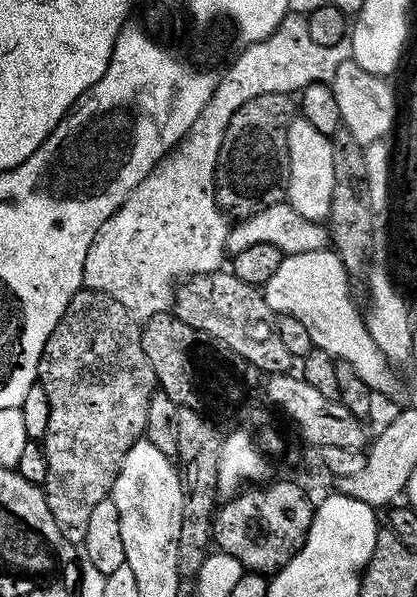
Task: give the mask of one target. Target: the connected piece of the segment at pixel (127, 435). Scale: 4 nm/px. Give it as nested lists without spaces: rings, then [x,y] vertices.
[[[89,286],[83,287],[66,307],[66,312],[60,318],[56,330],[52,330],[52,334],[44,346],[42,357],[38,363],[37,383],[40,388],[42,384],[46,404],[50,407],[46,412],[46,440],[44,439],[48,458],[48,478],[44,485],[48,510],[52,510],[52,518],[56,518],[56,526],[60,526],[60,534],[64,534],[64,538],[68,538],[70,545],[81,546],[84,542],[84,534],[88,534],[88,518],[92,514],[92,509],[101,500],[107,499],[111,495],[114,479],[118,477],[122,459],[136,441],[143,439],[148,422],[149,402],[158,388],[158,379],[152,370],[152,362],[148,362],[148,354],[144,354],[142,349],[142,330],[139,321],[127,308],[120,306],[120,302],[116,302],[116,298],[112,298],[109,292],[94,292]]]

